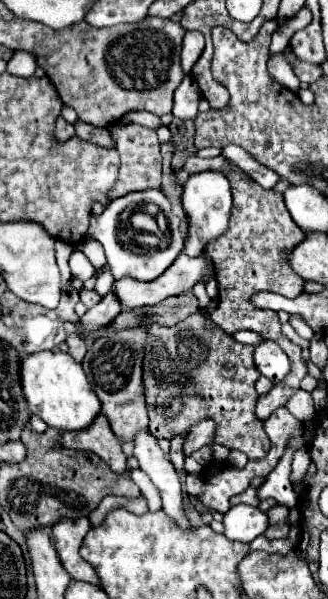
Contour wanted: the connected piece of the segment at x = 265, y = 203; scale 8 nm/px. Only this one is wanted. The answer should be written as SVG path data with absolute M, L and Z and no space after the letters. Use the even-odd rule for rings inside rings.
M187 157L183 169L187 173L197 173L197 171L221 171L229 177L231 187L233 187L233 213L229 221L227 233L211 241L207 245L207 253L213 261L215 267L215 277L219 283L219 305L211 313L211 321L219 325L225 333L233 335L241 329L251 329L261 333L265 339L275 341L293 361L291 373L277 385L267 395L261 395L257 401L257 417L265 421L275 409L285 407L287 401L301 389L299 383L307 375L305 365L301 363L301 347L291 343L283 333L281 333L281 323L275 311L261 311L249 303L249 297L255 291L275 291L281 295L299 295L303 293L303 279L289 267L287 255L289 251L303 239L303 231L295 225L291 219L289 211L285 209L283 195L275 191L263 191L251 177L247 177L241 169L235 169L229 161L203 161L199 157Z

